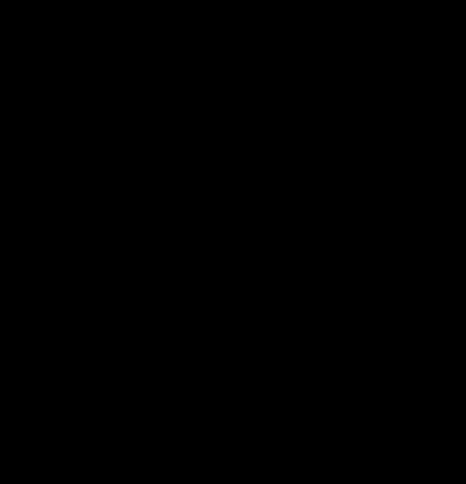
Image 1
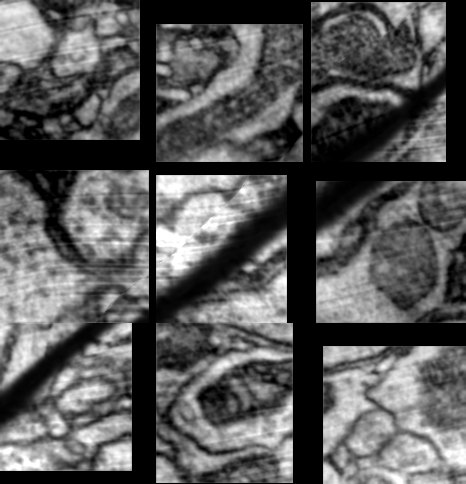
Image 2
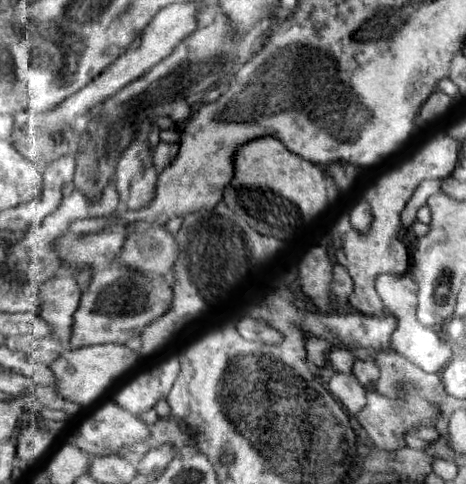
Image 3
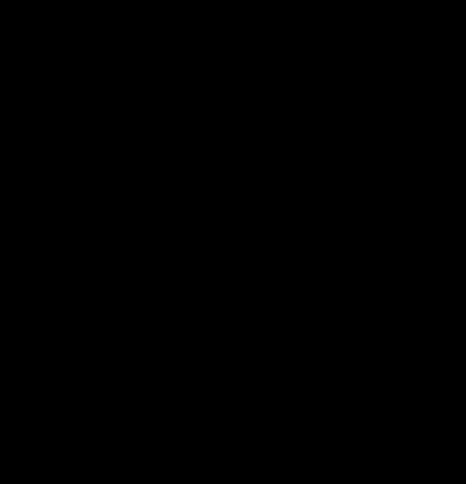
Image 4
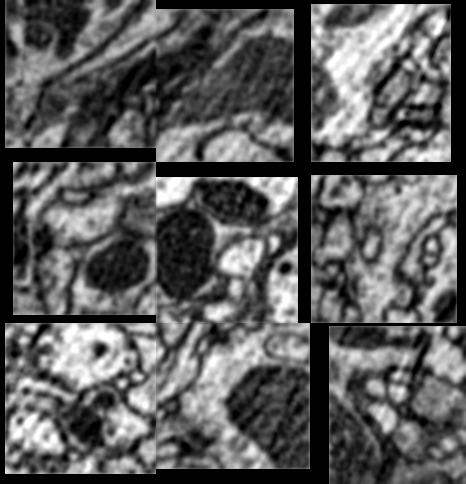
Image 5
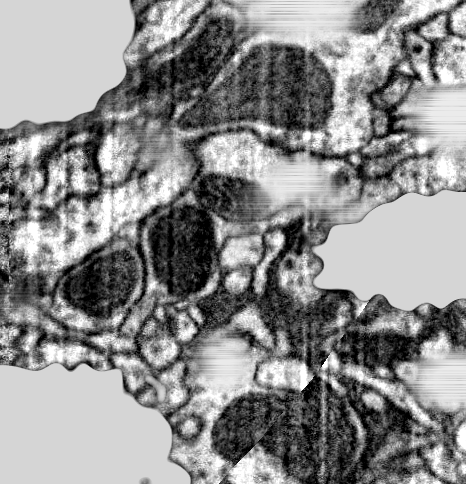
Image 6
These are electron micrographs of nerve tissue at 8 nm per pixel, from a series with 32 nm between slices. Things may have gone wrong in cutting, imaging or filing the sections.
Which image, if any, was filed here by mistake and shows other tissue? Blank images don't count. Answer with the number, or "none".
2

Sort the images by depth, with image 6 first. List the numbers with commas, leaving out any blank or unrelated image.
6, 5, 3

